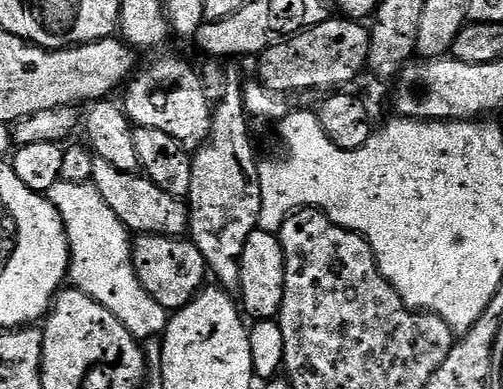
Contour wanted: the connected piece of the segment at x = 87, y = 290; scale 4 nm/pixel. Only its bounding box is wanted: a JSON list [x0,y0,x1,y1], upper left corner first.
[48,182,168,338]

